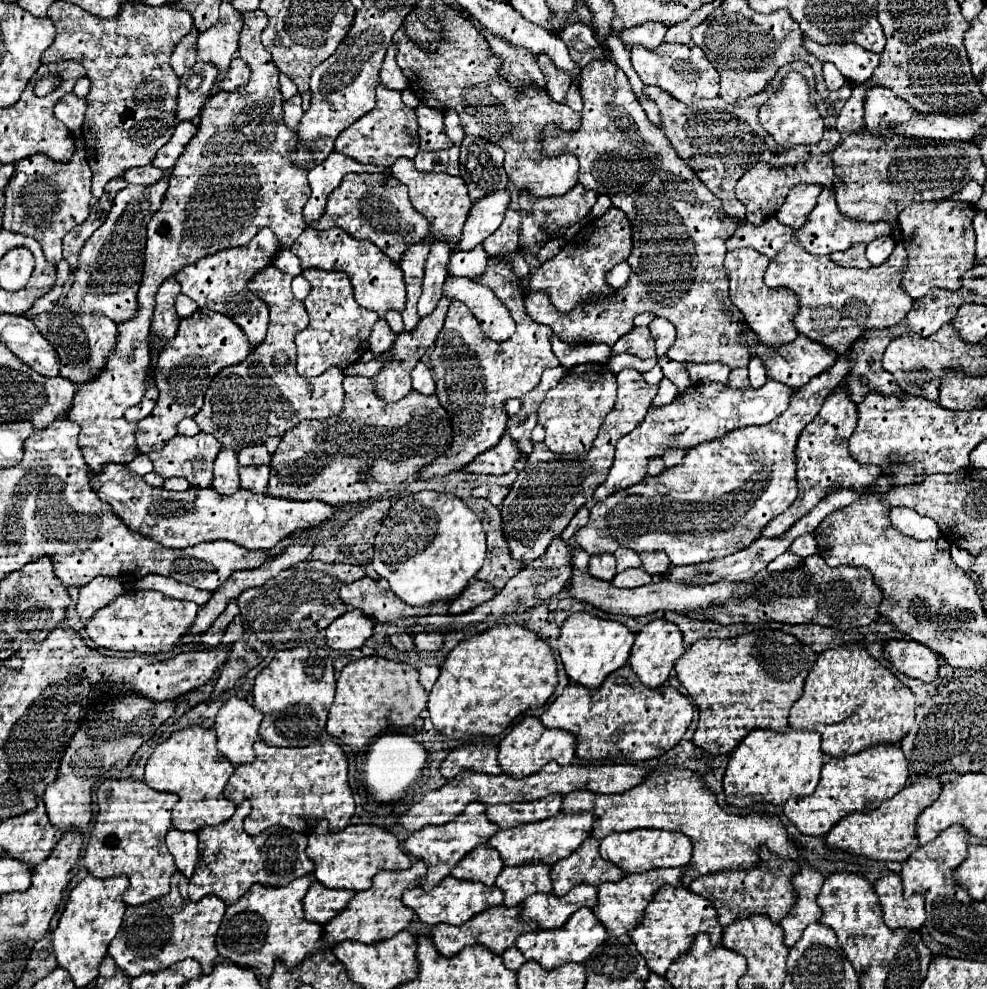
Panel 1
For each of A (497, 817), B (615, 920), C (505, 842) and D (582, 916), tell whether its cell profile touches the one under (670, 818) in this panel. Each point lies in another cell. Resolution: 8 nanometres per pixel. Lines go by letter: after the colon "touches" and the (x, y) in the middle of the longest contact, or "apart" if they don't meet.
A: touches (561, 803)
B: touches (681, 876)
C: touches (581, 812)
D: apart

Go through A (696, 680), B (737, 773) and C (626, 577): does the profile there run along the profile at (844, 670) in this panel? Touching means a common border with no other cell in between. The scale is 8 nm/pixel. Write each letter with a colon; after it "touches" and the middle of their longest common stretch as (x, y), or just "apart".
A: touches (802, 691)
B: touches (812, 731)
C: apart

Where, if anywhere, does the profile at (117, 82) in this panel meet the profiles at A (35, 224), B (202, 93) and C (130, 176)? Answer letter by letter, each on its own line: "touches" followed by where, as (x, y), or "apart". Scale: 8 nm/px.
A: touches (91, 173)
B: touches (177, 100)
C: touches (136, 166)

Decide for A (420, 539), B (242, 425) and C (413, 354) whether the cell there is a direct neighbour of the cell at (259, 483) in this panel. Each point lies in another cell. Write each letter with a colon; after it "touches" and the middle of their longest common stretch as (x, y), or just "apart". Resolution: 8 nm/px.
A: apart
B: apart
C: apart

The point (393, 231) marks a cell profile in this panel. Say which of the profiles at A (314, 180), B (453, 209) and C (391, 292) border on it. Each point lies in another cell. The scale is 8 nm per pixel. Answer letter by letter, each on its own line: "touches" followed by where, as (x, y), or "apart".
A: touches (338, 186)
B: touches (411, 203)
C: touches (357, 239)

